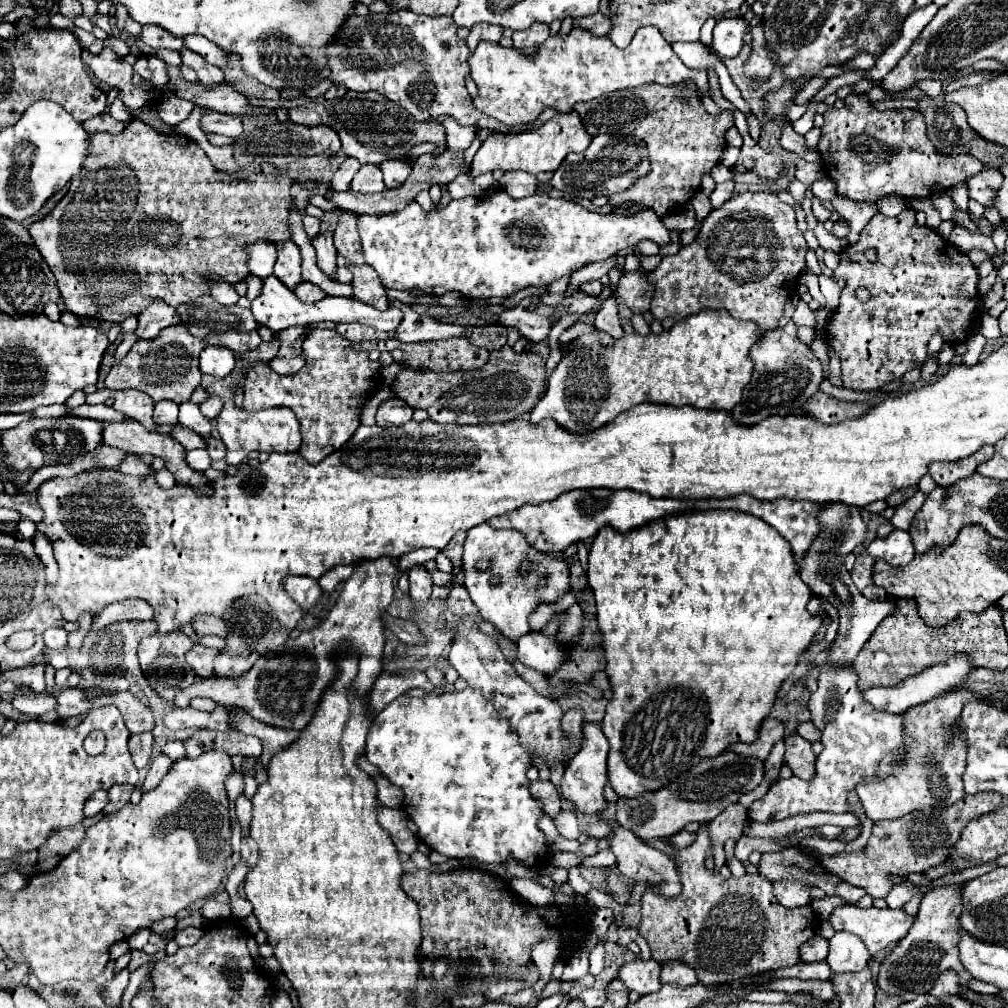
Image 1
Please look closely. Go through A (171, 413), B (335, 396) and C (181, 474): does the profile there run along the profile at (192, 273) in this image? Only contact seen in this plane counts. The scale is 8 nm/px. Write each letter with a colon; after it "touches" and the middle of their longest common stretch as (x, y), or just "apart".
A: apart
B: apart
C: apart

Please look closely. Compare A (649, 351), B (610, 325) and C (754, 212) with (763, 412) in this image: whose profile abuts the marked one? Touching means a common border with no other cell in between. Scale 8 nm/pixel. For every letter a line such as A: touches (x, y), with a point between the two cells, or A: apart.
A: touches (750, 376)
B: apart
C: touches (766, 332)

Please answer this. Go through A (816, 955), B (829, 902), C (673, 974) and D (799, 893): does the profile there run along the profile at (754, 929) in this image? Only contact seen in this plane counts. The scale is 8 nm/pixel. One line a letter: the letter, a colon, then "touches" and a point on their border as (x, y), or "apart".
A: touches (804, 943)
B: touches (814, 911)
C: touches (684, 963)
D: touches (782, 904)

